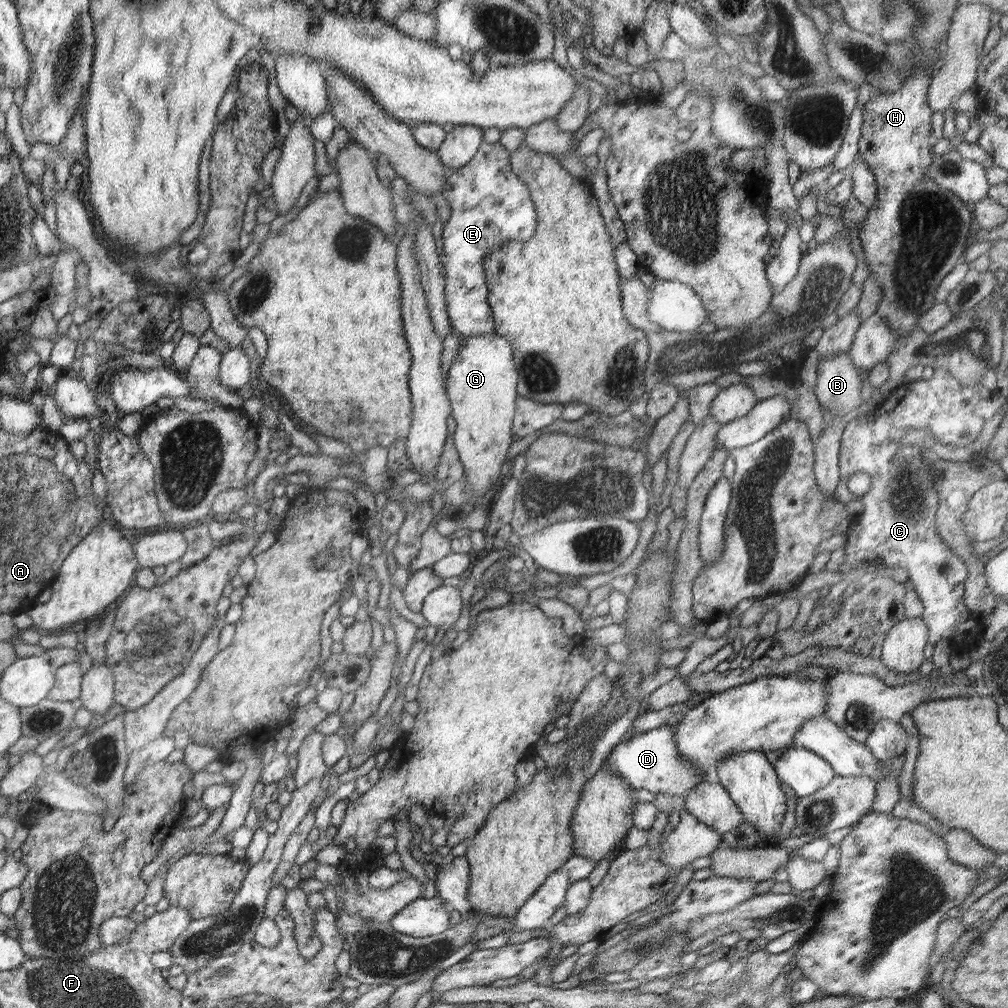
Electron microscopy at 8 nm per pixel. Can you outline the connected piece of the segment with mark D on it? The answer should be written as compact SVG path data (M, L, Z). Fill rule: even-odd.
M661 725L643 733L636 733L630 740L622 740L604 760L610 772L622 777L633 789L644 788L656 794L686 796L703 780L700 768L692 766L687 758L677 749L675 734L677 725Z

